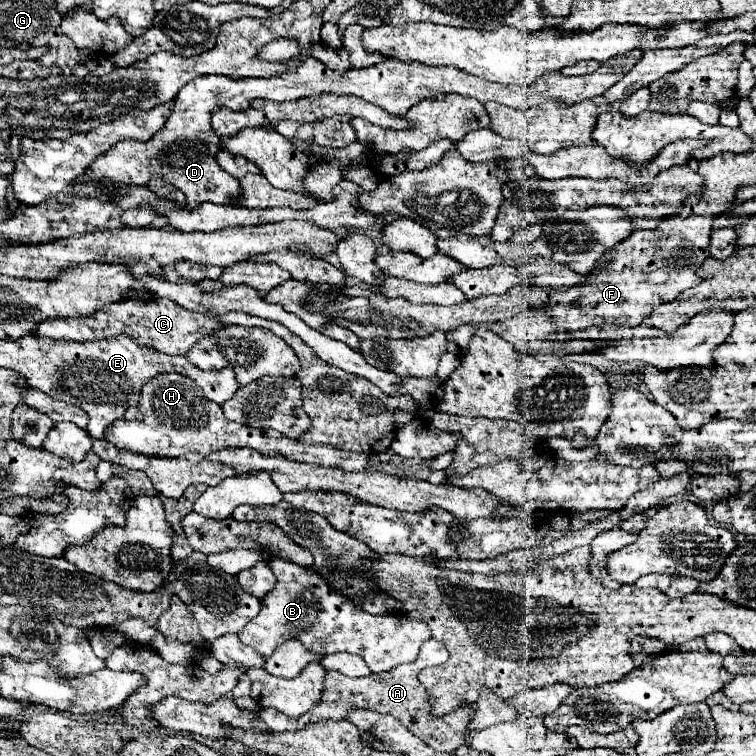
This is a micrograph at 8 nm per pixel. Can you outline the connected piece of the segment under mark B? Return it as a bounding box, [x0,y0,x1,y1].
[239,559,431,673]

